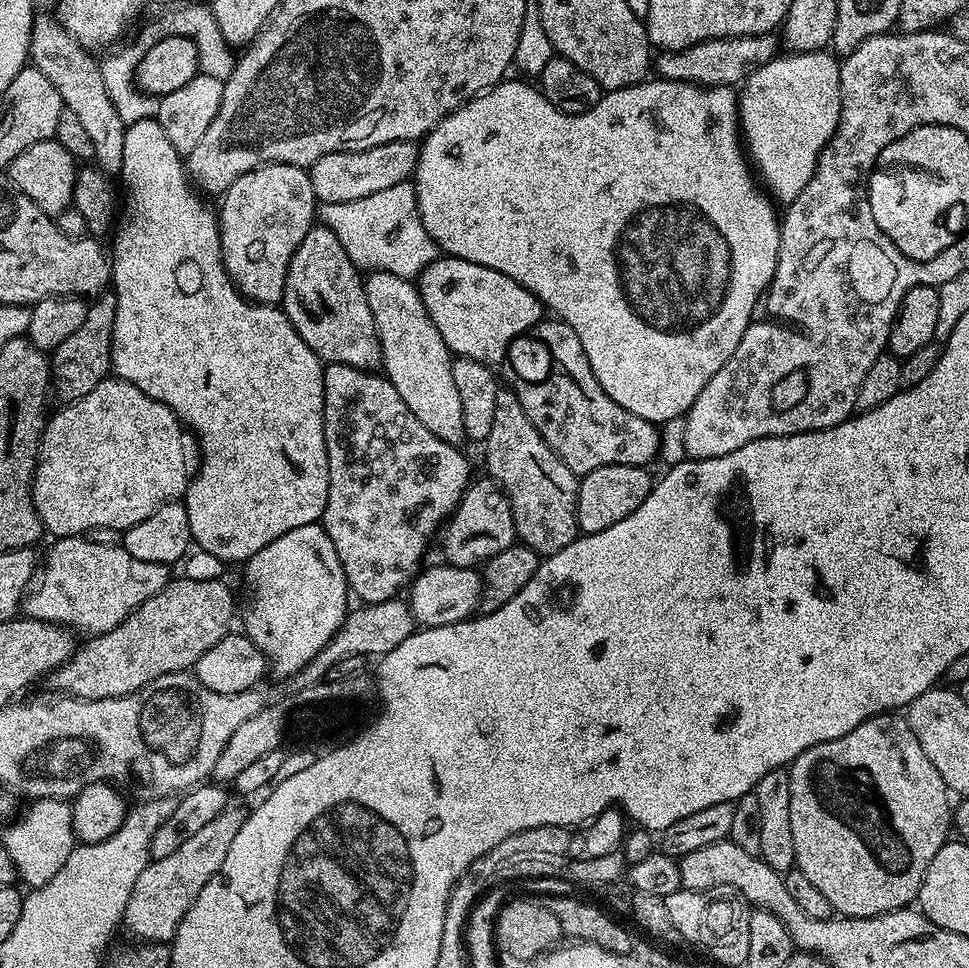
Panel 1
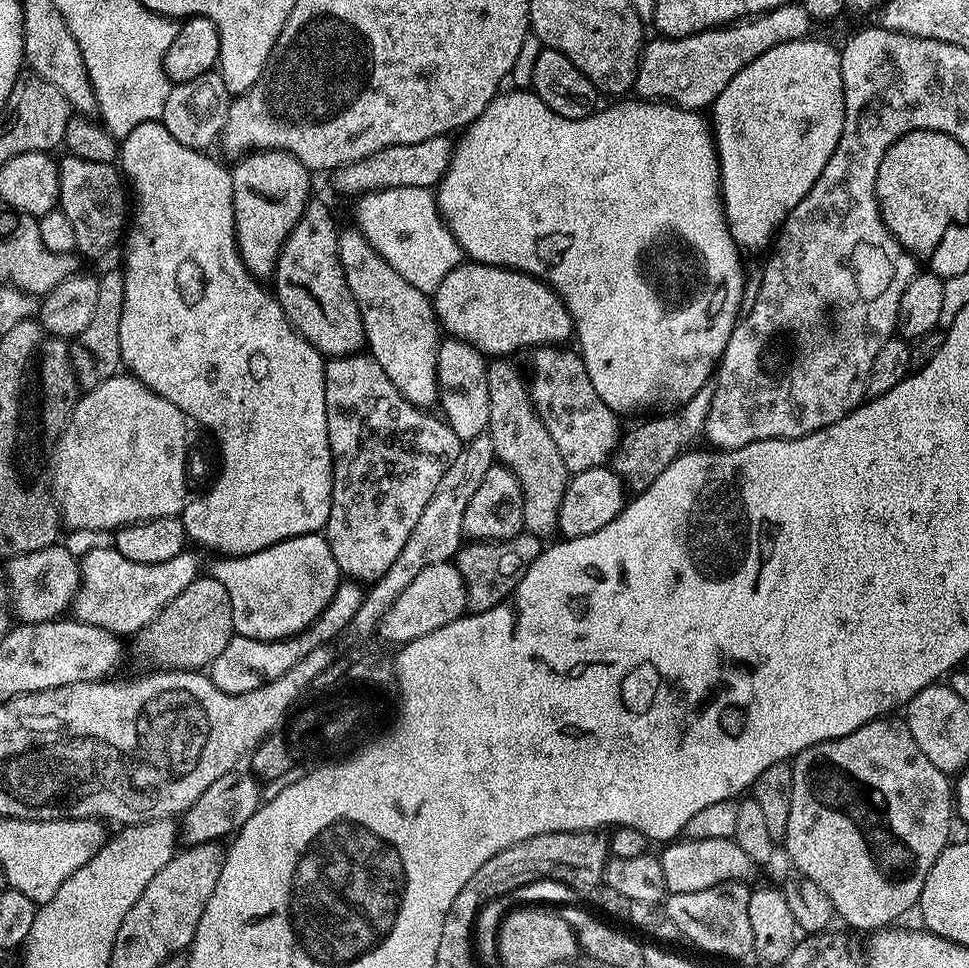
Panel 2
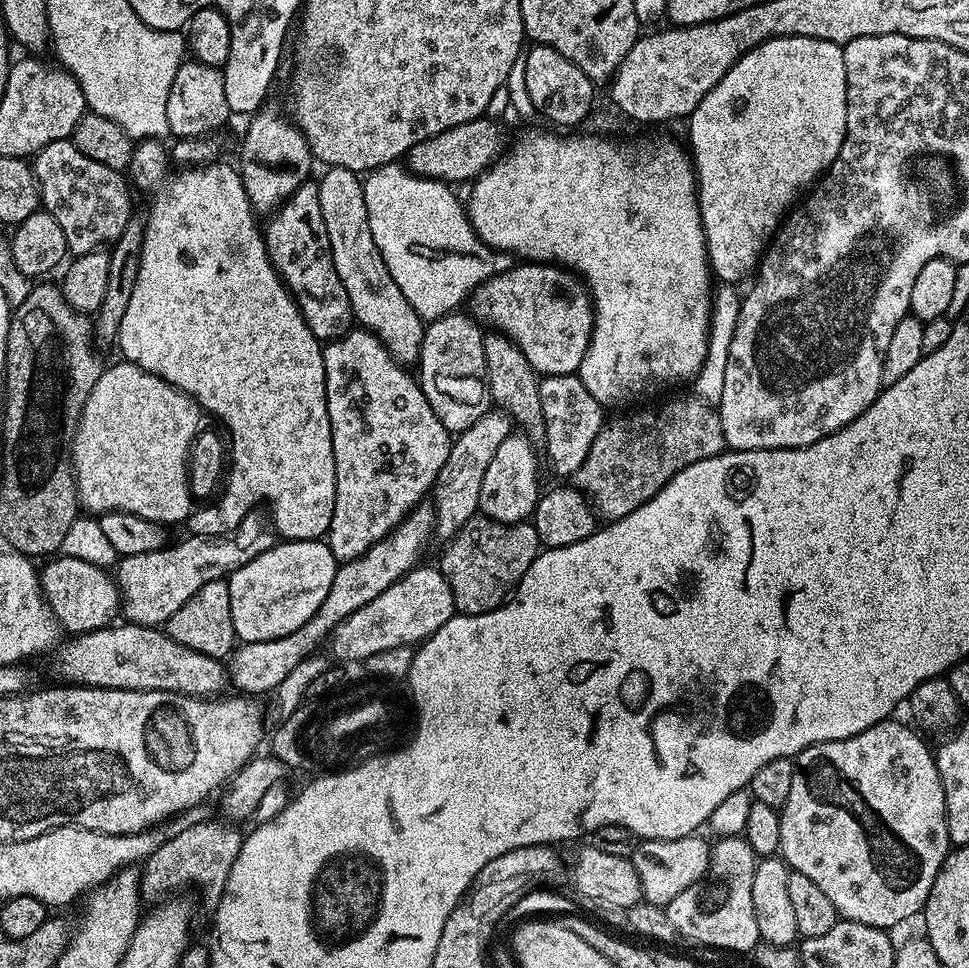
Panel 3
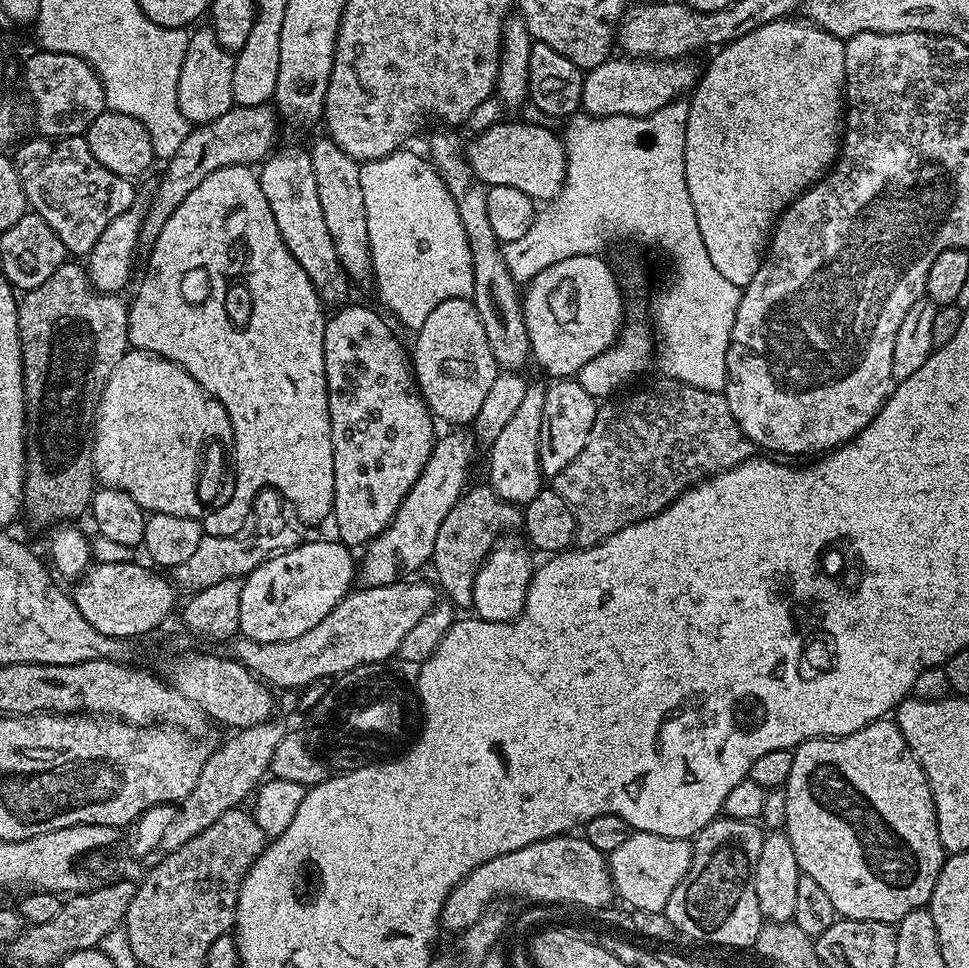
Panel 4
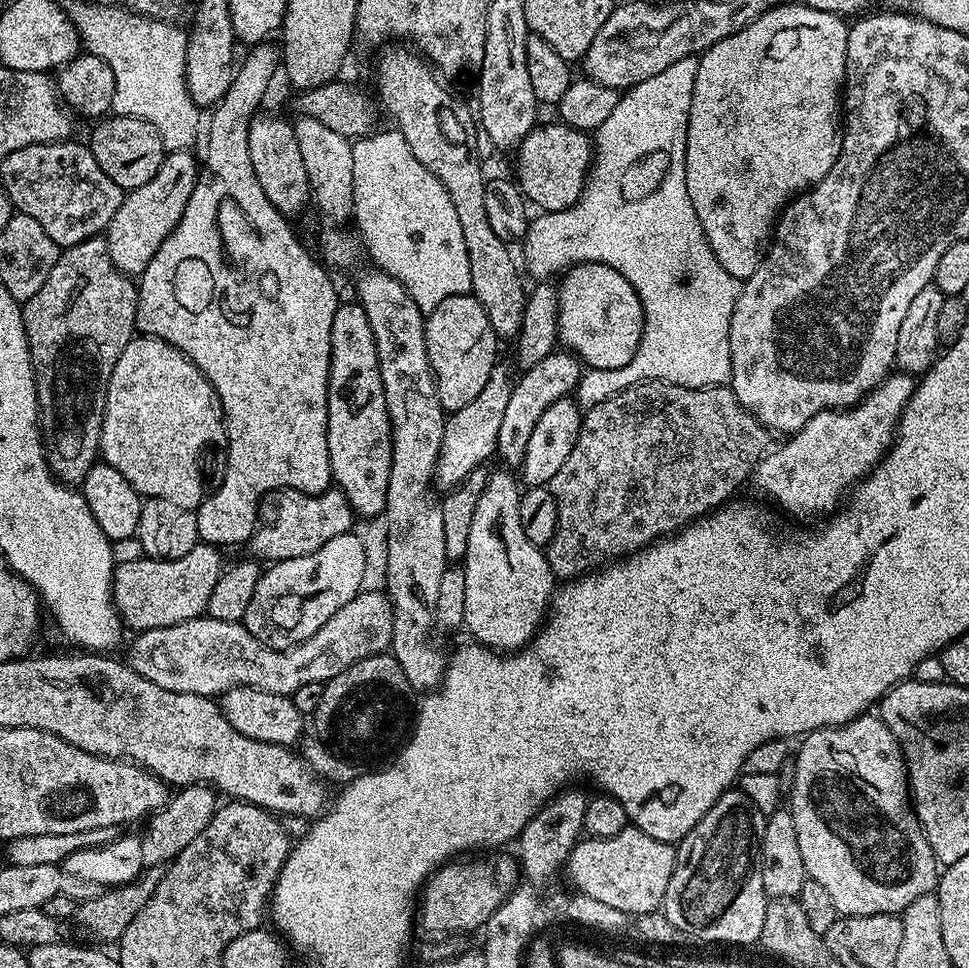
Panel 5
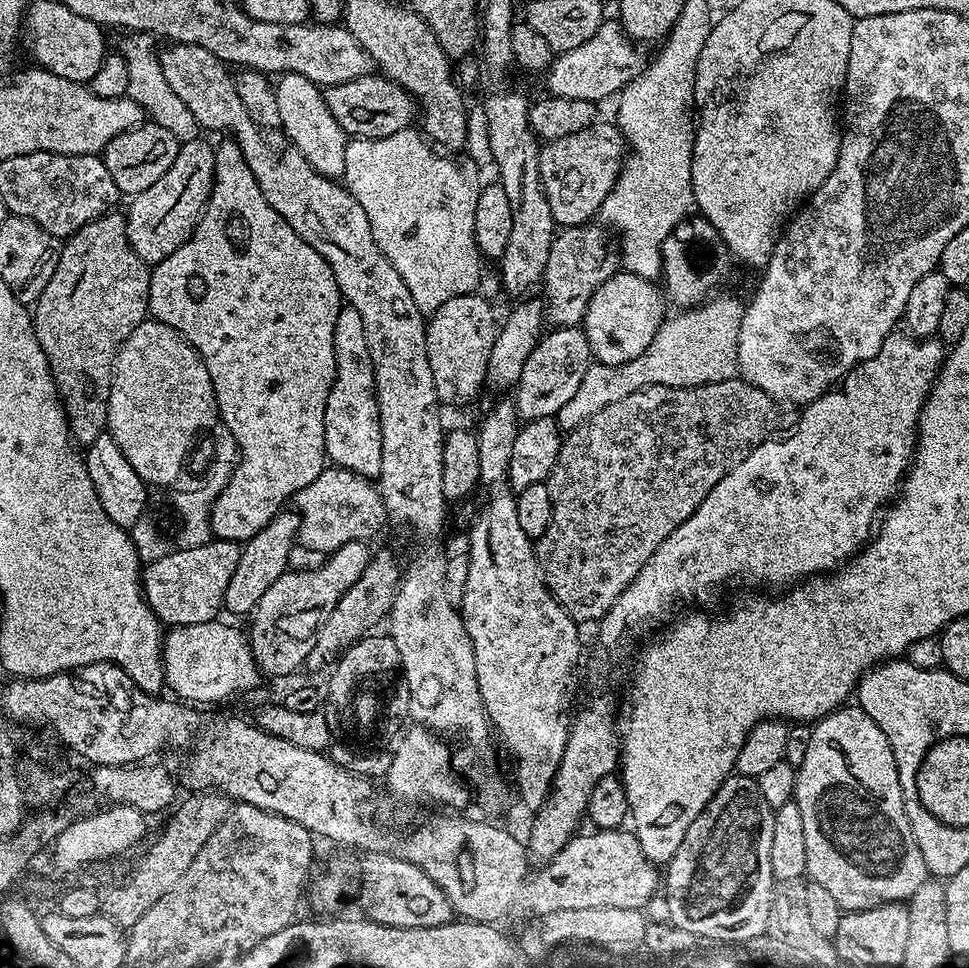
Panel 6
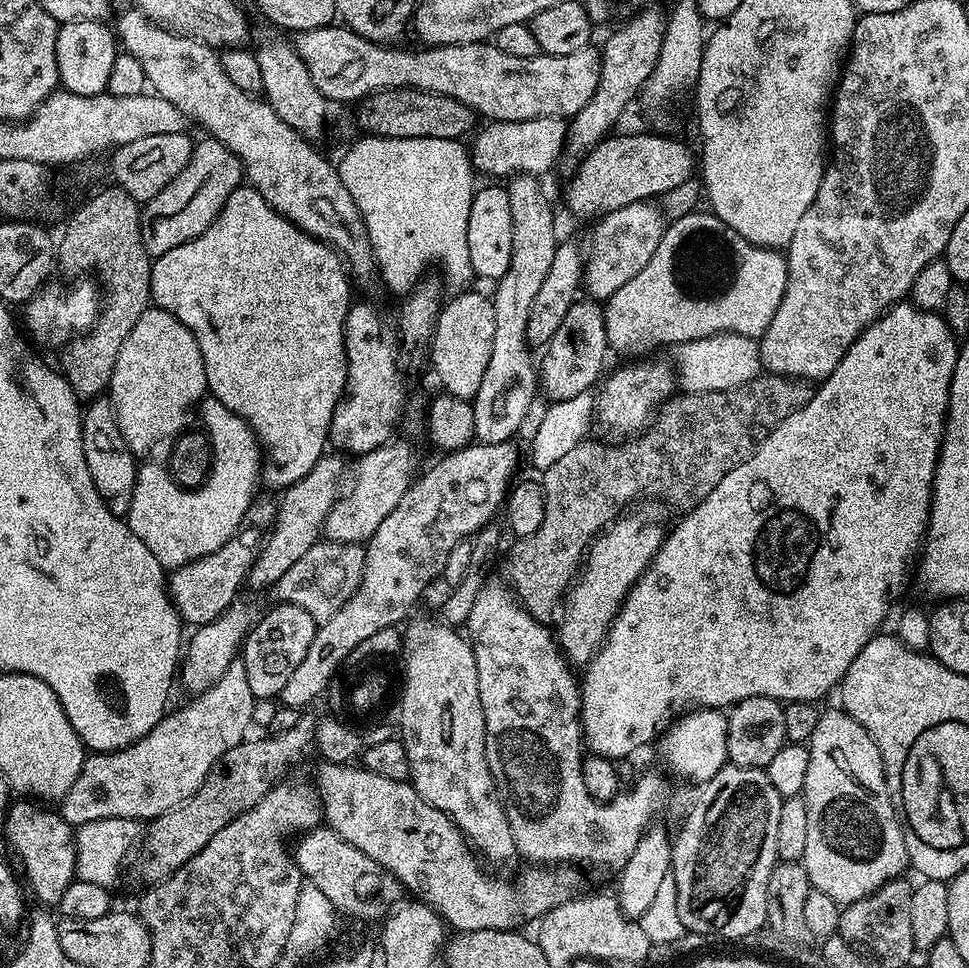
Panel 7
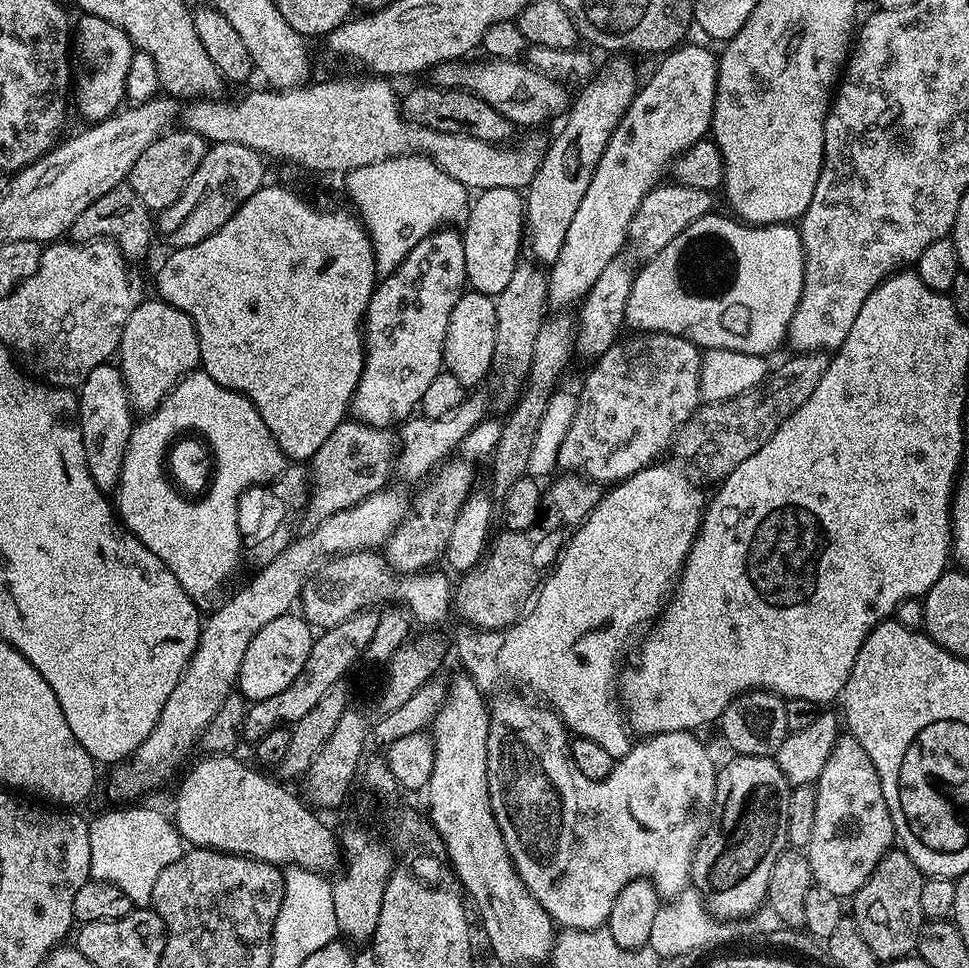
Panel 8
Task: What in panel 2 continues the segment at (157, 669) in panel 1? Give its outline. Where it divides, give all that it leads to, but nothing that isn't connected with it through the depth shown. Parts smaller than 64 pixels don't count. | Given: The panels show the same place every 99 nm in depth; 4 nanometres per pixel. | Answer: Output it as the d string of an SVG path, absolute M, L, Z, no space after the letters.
M201 574L196 577L190 586L178 598L174 598L145 628L138 633L141 648L153 660L155 667L160 670L204 670L209 664L226 650L226 642L230 642L234 635L232 626L232 611L230 598L226 594L226 586L218 582L210 574Z

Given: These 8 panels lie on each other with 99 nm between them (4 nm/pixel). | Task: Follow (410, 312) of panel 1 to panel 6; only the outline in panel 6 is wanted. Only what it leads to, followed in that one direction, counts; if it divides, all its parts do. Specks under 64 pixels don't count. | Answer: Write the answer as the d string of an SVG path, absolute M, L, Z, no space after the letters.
M285 72L275 81L274 87L280 128L288 135L287 143L302 158L306 158L306 162L310 162L318 174L331 178L343 177L346 146L350 137L342 130L342 126L338 126L338 122L334 122L334 114L330 114L326 106L320 85L310 82L310 78L302 78L302 74Z

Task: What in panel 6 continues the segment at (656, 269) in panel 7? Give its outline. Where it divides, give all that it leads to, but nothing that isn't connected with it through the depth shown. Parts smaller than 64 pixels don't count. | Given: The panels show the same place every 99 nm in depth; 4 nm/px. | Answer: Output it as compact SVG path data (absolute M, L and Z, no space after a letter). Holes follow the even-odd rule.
M703 218L683 220L666 238L662 246L662 285L668 291L668 296L680 310L695 308L713 295L712 292L728 276L728 271L734 265L734 257L729 252L726 242ZM617 270L590 298L588 309L582 321L590 350L597 365L617 368L634 362L654 342L660 325L666 319L664 300L660 297L657 285L643 280L638 274Z

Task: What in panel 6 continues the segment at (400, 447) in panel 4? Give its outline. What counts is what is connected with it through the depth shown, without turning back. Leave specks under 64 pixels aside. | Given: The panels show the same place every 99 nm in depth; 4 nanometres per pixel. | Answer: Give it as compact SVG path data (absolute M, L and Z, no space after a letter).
M344 306L338 314L338 322L334 322L334 362L336 363L336 377L330 386L330 398L326 398L326 418L324 419L324 454L335 467L345 468L359 476L369 478L379 477L382 466L382 434L380 433L380 415L376 401L376 383L374 382L374 366L370 362L370 350L366 346L366 330L362 330L362 318L358 318L358 310Z

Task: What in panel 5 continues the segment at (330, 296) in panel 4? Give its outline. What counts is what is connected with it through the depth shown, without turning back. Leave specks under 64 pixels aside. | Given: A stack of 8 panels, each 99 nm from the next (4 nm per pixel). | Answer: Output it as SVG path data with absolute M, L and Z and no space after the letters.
M265 110L257 111L248 124L248 153L254 162L254 174L270 198L270 202L284 216L295 218L304 207L309 207L310 193L306 166L302 163L302 150L298 150L296 129L280 116L271 116Z

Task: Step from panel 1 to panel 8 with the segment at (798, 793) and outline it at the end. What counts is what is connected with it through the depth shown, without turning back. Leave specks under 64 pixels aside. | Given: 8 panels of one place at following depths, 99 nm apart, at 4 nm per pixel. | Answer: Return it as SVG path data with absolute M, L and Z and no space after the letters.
M844 734L836 741L834 750L830 750L830 759L826 761L814 787L818 806L814 806L814 834L810 834L806 849L812 879L817 888L830 890L830 894L841 898L851 898L870 878L878 862L890 851L896 840L890 810L886 806L886 798L882 798L882 782L878 782L878 774L874 770L874 762L870 762L870 754L862 750L853 736Z

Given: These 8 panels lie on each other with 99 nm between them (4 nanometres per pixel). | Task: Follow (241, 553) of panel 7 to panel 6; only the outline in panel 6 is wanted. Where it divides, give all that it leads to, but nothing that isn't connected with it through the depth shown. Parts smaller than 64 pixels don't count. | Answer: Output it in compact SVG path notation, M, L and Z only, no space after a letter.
M210 538L202 546L177 547L151 561L142 572L142 595L161 625L190 626L217 619L240 550L237 541Z

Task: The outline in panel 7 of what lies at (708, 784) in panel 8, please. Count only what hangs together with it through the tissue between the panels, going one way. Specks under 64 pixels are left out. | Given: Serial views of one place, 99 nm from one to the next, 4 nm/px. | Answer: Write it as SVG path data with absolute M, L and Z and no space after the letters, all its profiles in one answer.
M485 583L484 588L478 594L471 607L470 616L466 623L466 636L472 646L472 653L476 659L476 669L478 670L478 694L482 698L484 707L484 717L486 718L486 762L490 766L492 780L496 783L496 790L500 794L500 800L506 810L506 818L510 822L510 830L514 834L516 851L522 857L525 856L528 862L536 866L581 866L580 864L601 864L604 868L619 870L629 863L636 855L638 842L648 831L652 820L664 808L668 796L664 793L664 784L660 781L660 776L656 772L648 772L645 776L640 776L636 780L636 785L632 789L621 791L614 800L602 801L590 798L586 794L586 782L582 782L582 729L580 727L580 689L578 687L578 676L570 667L565 655L560 651L557 637L549 625L538 622L516 599L515 591L507 583L492 584Z

